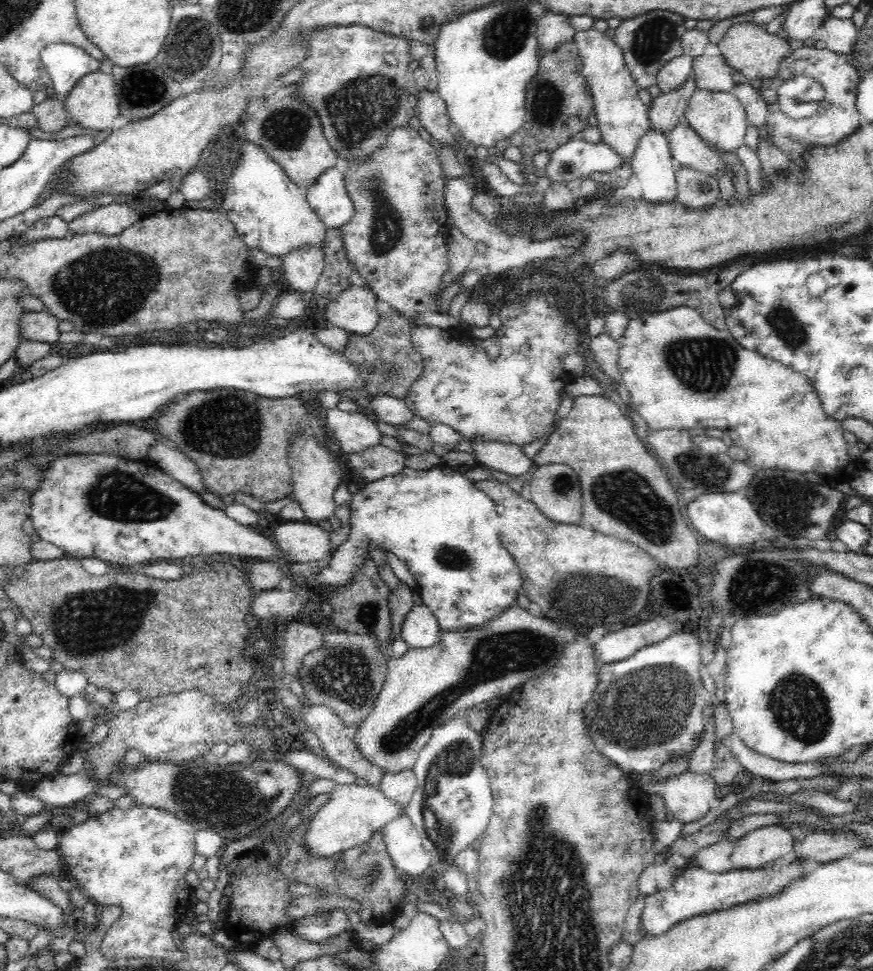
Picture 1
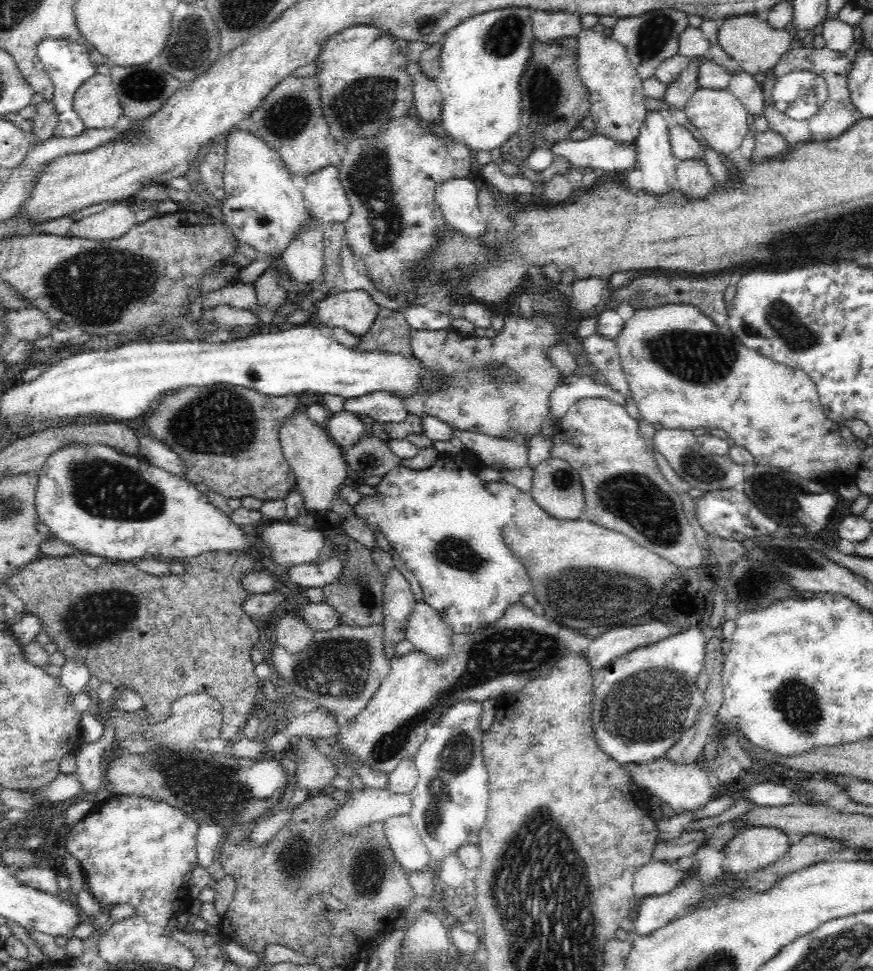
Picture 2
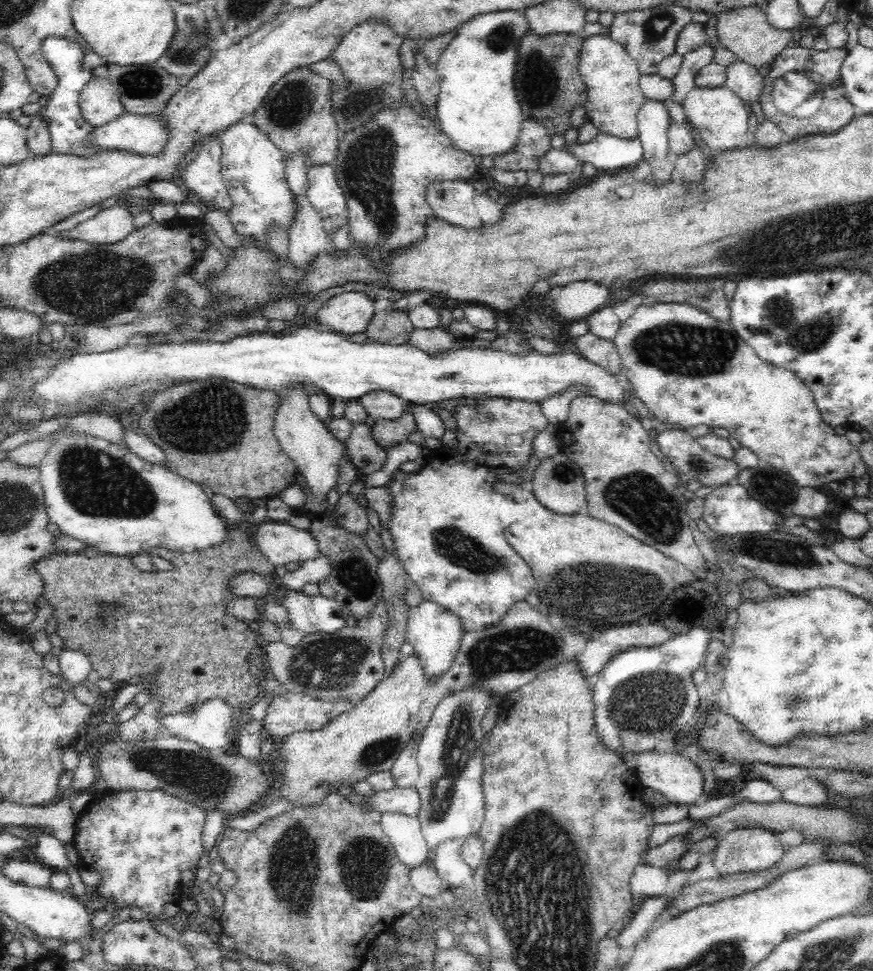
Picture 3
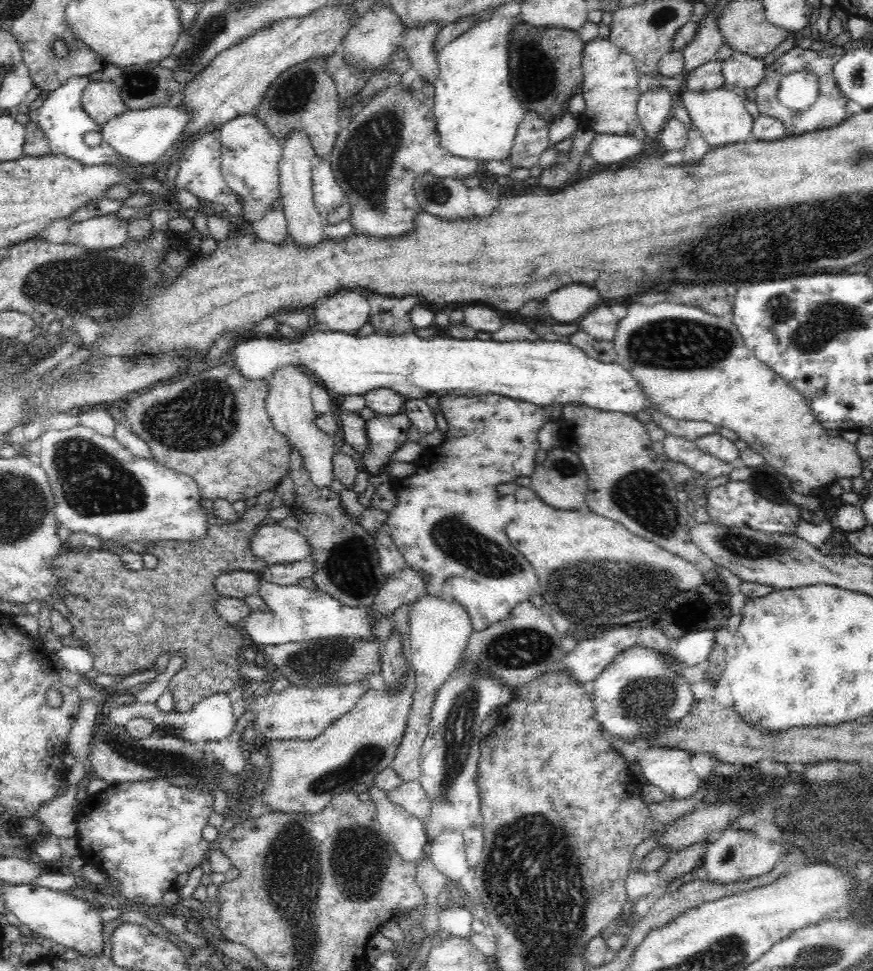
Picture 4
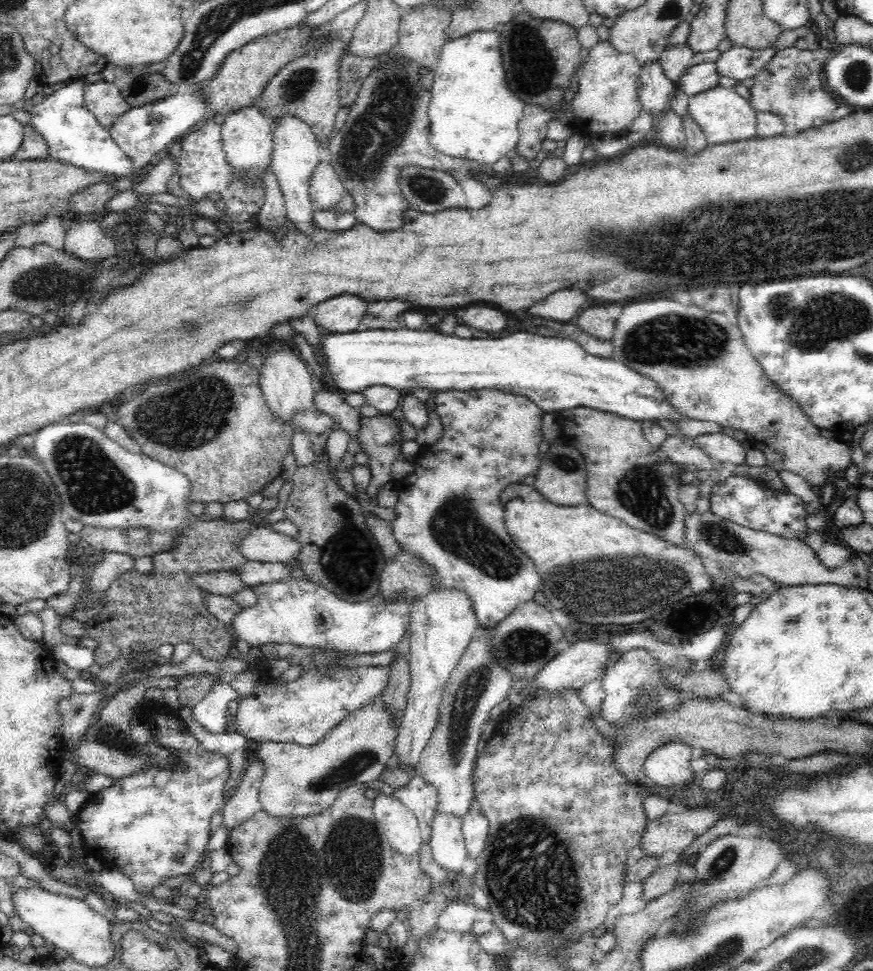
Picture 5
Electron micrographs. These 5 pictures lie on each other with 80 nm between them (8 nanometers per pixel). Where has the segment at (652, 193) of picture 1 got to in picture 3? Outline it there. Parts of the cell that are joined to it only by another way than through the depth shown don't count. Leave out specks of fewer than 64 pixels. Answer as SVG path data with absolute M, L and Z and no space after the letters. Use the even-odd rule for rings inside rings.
M645 100L642 108L638 113L638 140L642 145L642 160L649 165L649 174L652 180L655 181L669 181L674 179L675 163L668 160L669 152L669 138L667 135L671 118L666 111L666 106L662 101Z

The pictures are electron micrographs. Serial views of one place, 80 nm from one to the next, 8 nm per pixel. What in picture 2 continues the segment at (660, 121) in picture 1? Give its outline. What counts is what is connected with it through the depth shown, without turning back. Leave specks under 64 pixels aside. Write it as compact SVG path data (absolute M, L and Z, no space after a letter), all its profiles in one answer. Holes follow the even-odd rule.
M700 57L692 58L692 62L680 73L680 76L664 90L660 99L668 105L666 109L668 112L670 109L684 110L692 93L699 88L698 64L700 64Z

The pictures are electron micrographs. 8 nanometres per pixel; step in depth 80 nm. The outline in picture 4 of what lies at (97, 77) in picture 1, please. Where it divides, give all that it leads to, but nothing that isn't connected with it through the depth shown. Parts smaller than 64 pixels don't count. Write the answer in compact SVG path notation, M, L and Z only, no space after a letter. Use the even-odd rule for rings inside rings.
M105 78L86 85L81 103L88 117L100 126L127 110L116 85Z

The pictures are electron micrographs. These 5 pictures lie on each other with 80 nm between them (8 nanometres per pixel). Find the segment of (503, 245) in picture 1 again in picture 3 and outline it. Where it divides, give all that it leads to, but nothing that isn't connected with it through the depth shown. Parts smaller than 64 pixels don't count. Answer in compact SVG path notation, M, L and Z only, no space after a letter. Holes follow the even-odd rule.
M446 180L427 186L427 201L435 216L458 228L480 228L472 180Z

